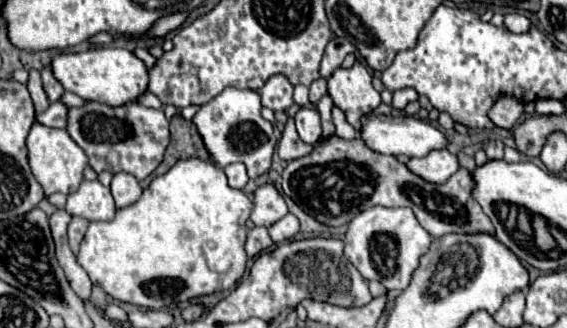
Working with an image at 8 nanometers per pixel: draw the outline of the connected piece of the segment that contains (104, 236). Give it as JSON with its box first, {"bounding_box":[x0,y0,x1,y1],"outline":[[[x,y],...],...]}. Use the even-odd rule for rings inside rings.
{"bounding_box":[77,159,251,309],"outline":[[[203,159],[177,161],[165,175],[159,175],[143,191],[141,199],[129,207],[117,211],[113,221],[91,223],[77,255],[77,263],[87,271],[93,283],[99,283],[103,291],[117,301],[131,303],[147,309],[165,309],[173,303],[187,301],[199,295],[215,291],[227,291],[235,287],[247,267],[245,255],[245,223],[251,213],[251,201],[239,189],[231,189],[223,169]],[[153,281],[175,281],[161,283],[157,291],[149,291]]]}

